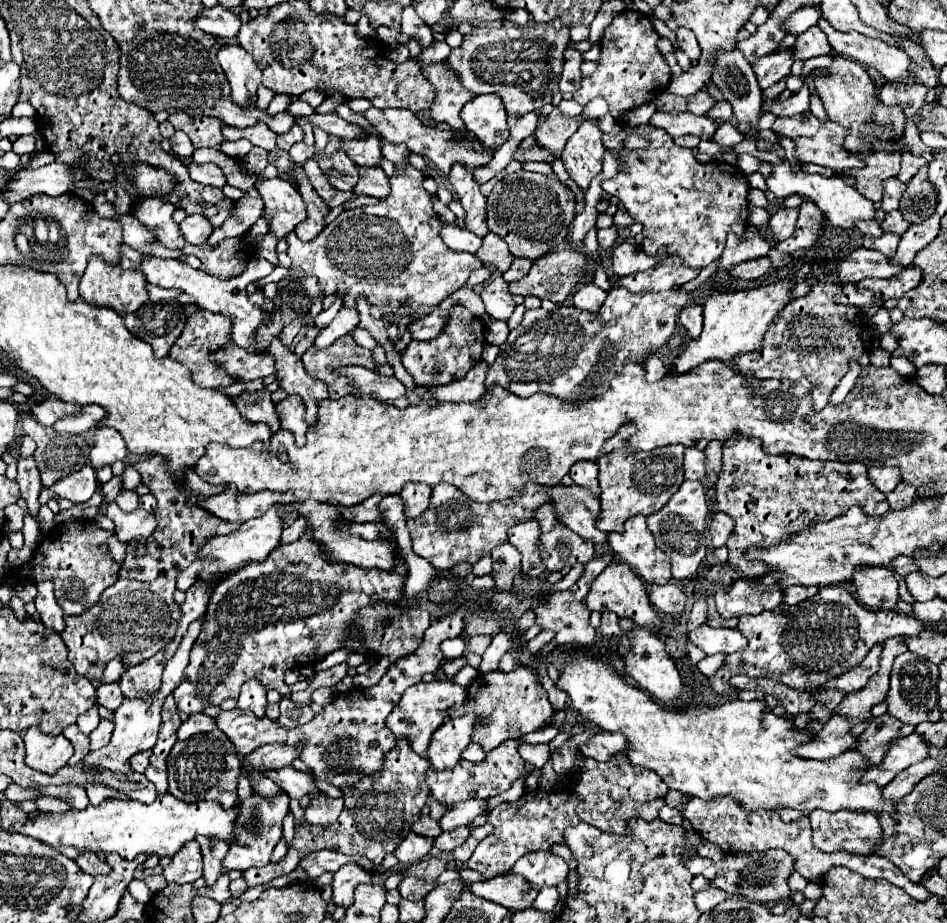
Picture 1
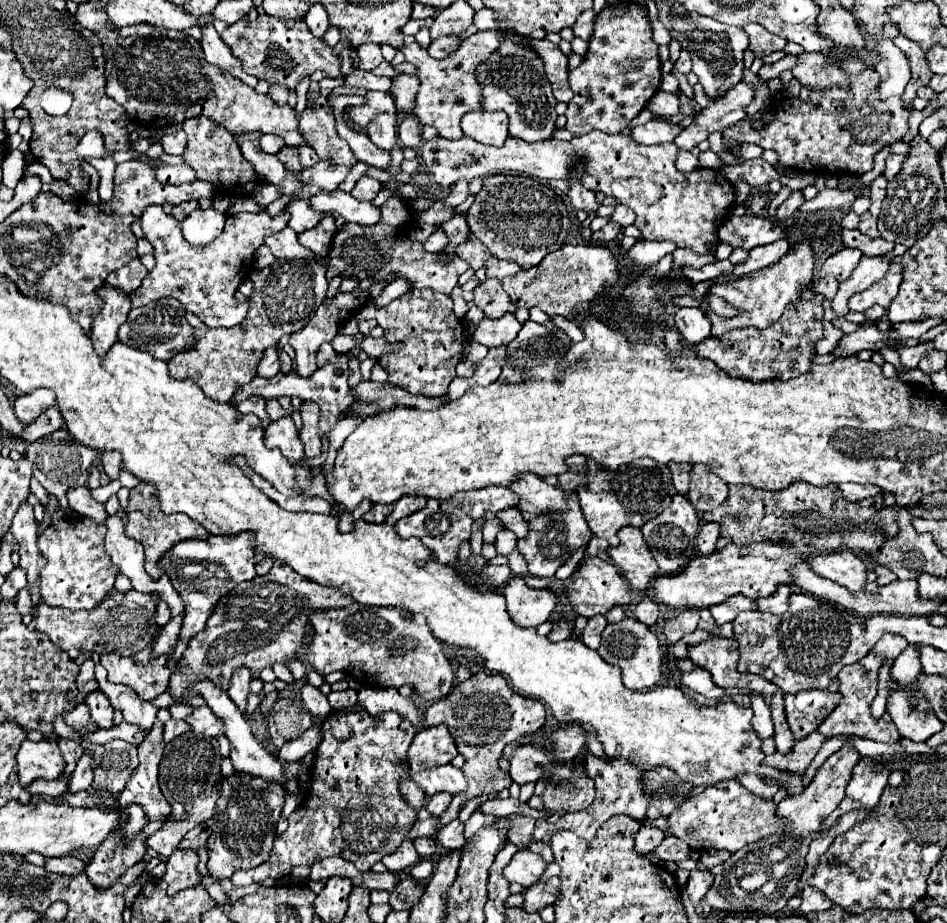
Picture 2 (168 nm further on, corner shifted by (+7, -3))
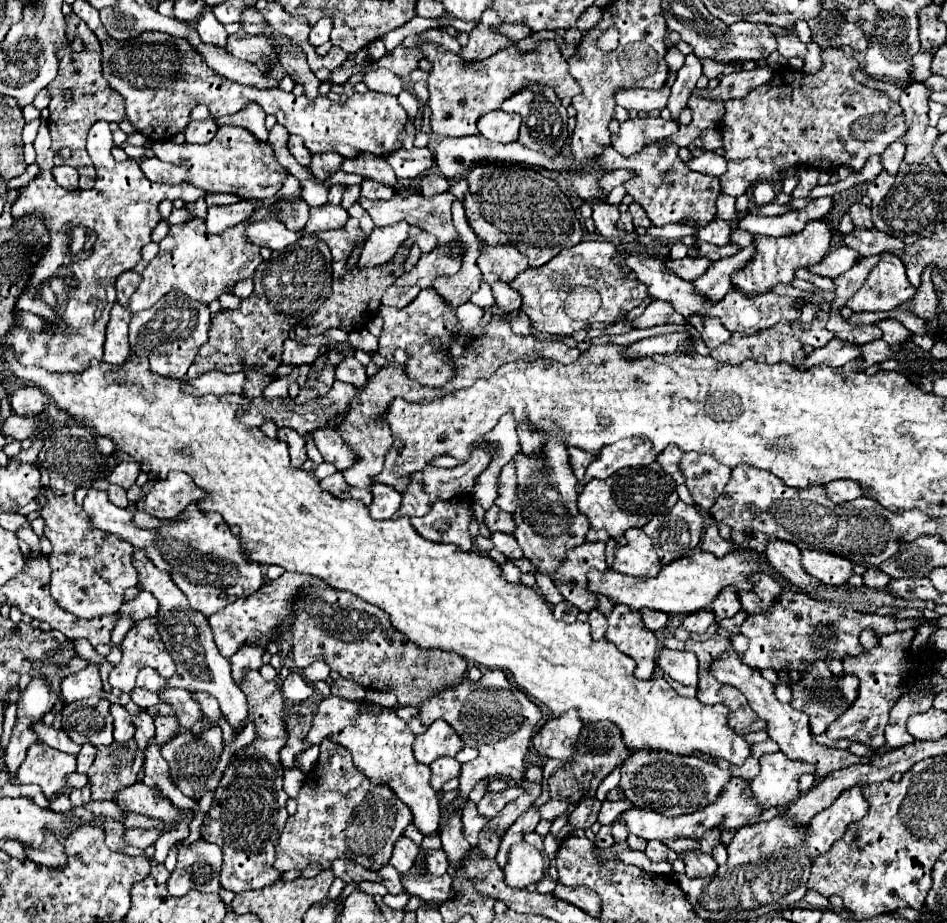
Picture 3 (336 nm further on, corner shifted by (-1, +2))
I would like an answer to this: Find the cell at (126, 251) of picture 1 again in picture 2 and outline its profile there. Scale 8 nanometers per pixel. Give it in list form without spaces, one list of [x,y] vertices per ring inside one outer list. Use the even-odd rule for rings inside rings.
[[[136,257],[136,259],[132,259],[128,265],[124,265],[122,269],[110,273],[108,279],[106,279],[106,283],[108,283],[108,285],[114,285],[114,287],[120,287],[120,289],[124,289],[126,293],[132,293],[134,289],[140,287],[140,283],[142,283],[142,279],[144,279],[146,275],[148,275],[146,267],[142,265],[140,257]]]

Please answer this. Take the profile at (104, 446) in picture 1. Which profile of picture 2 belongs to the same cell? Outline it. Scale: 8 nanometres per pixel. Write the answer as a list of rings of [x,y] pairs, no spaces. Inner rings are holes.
[[[104,451],[104,453],[102,453],[102,467],[104,467],[104,471],[106,471],[112,479],[116,479],[116,477],[118,477],[118,473],[120,473],[120,469],[122,469],[120,453]]]

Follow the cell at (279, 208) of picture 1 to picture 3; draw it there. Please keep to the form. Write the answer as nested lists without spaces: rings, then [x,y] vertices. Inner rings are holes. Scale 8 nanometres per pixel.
[[[318,206],[318,208],[310,208],[310,220],[306,224],[306,234],[314,234],[320,230],[334,230],[334,228],[342,228],[348,220],[348,212],[342,206]]]

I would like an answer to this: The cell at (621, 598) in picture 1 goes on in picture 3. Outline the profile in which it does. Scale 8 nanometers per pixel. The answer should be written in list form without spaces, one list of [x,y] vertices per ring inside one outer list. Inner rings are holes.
[[[584,542],[578,548],[570,548],[558,572],[552,574],[554,586],[564,596],[564,600],[582,612],[590,612],[596,606],[596,596],[588,592],[586,572],[590,568],[596,568],[600,572],[606,570],[604,548],[604,542]]]

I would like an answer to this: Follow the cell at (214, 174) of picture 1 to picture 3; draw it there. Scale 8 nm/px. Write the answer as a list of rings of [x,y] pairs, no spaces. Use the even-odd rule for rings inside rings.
[[[144,158],[140,162],[144,176],[150,182],[156,184],[182,184],[182,180],[186,178],[186,168],[184,166],[174,166],[174,164],[166,164],[158,158]]]

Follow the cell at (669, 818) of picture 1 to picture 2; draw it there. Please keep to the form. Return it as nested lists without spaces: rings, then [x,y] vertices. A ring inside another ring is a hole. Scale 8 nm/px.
[[[642,825],[642,829],[636,835],[636,849],[638,853],[648,853],[654,847],[658,847],[664,839],[664,831],[658,827],[650,827],[650,825]]]

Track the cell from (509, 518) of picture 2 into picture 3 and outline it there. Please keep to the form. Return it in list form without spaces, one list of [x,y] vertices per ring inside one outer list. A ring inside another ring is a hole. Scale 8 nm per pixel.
[[[492,506],[490,510],[486,510],[484,522],[486,522],[490,532],[508,532],[508,534],[512,534],[514,528],[516,528],[516,522],[514,522],[512,514],[500,510],[498,506]]]

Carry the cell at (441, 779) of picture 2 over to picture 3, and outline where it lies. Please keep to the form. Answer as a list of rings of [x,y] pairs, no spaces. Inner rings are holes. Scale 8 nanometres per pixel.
[[[438,758],[430,764],[430,770],[432,770],[430,784],[436,792],[440,792],[444,782],[460,776],[460,762],[456,758]]]

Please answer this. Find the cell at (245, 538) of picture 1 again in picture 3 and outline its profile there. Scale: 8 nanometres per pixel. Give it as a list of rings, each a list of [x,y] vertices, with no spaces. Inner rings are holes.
[[[88,490],[84,504],[84,512],[90,516],[94,526],[102,532],[110,532],[120,540],[132,542],[134,548],[150,550],[146,556],[154,562],[156,568],[166,570],[174,584],[186,594],[192,608],[198,608],[204,616],[210,616],[224,606],[228,606],[226,598],[218,594],[226,592],[228,596],[252,595],[258,592],[264,578],[260,572],[260,564],[246,562],[240,554],[240,538],[230,534],[230,528],[222,524],[222,516],[216,512],[202,512],[196,502],[188,504],[182,514],[160,528],[138,528],[132,524],[132,512],[126,508],[118,508],[108,500],[106,492]]]

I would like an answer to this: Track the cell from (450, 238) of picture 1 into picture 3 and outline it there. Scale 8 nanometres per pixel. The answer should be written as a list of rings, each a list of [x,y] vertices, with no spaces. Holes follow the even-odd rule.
[[[420,232],[420,234],[414,238],[414,244],[418,244],[422,252],[432,252],[432,250],[434,250],[434,244],[436,244],[436,238],[434,238],[432,234]]]

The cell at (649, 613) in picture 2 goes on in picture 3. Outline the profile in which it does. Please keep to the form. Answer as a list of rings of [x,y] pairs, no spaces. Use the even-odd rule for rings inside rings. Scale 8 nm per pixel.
[[[646,608],[646,612],[640,612],[640,614],[642,614],[644,626],[646,626],[648,630],[652,630],[652,632],[660,630],[660,628],[666,624],[666,620],[668,620],[668,614],[656,612],[656,610],[648,610],[648,608]]]

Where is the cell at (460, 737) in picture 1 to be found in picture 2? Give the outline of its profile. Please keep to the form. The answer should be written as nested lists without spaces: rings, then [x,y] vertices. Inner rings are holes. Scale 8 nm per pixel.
[[[446,725],[424,727],[416,733],[410,749],[408,749],[408,765],[412,773],[420,773],[432,767],[440,767],[450,763],[458,755],[454,739]]]

